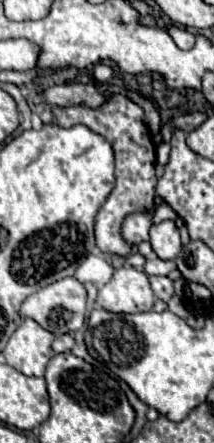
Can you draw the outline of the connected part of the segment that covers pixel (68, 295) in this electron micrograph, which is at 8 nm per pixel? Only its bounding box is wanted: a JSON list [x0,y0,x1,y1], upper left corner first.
[21,278,87,336]

